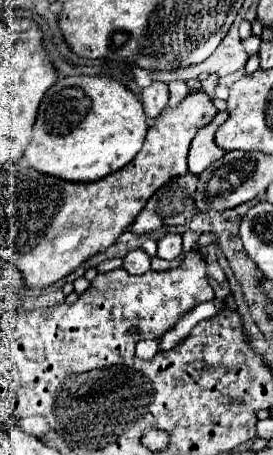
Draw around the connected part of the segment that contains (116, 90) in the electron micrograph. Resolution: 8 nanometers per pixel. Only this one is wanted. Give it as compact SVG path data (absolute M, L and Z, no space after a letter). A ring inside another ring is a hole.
M62 77L46 91L34 137L24 151L32 169L72 183L92 183L128 165L146 139L142 103L112 77Z

